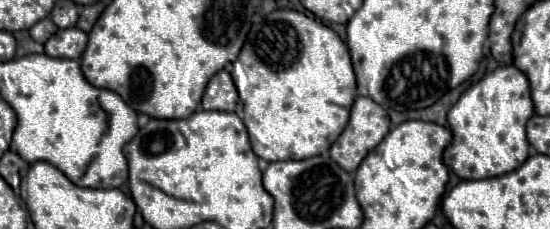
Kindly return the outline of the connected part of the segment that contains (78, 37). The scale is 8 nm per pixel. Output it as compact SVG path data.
M72 26L72 28L64 28L58 30L46 44L46 54L52 58L70 58L70 60L78 60L84 52L84 46L88 42L86 32L82 32L80 28Z

